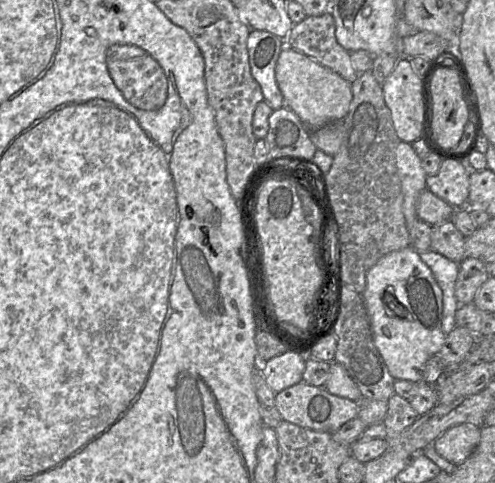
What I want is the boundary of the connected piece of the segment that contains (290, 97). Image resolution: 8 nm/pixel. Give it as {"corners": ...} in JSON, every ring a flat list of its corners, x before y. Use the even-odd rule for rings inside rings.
{"corners":[[283,49,275,67,275,77,284,98,284,106,292,110,308,131,315,131,333,121,341,121,353,97,352,84,335,71,293,49]]}

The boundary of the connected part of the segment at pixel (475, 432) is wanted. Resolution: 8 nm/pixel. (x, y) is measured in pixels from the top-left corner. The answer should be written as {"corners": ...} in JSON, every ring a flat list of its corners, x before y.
{"corners":[[459,424,441,434,433,445,441,457,455,465,460,465,470,457,479,440,479,427,472,424]]}

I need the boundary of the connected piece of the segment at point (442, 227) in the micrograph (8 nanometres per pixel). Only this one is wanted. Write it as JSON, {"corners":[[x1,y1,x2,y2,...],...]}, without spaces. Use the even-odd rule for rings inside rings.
{"corners":[[451,220,432,226,431,250,434,250,457,263,460,263,465,257,470,257,465,256,465,237,456,229]]}

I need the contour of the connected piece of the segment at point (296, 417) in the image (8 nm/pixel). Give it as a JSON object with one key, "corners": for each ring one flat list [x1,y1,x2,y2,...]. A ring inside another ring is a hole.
{"corners":[[303,381,276,393,275,405,282,420,325,433,336,432,344,423,357,417,358,414,358,401,333,395,324,387,316,387]]}

